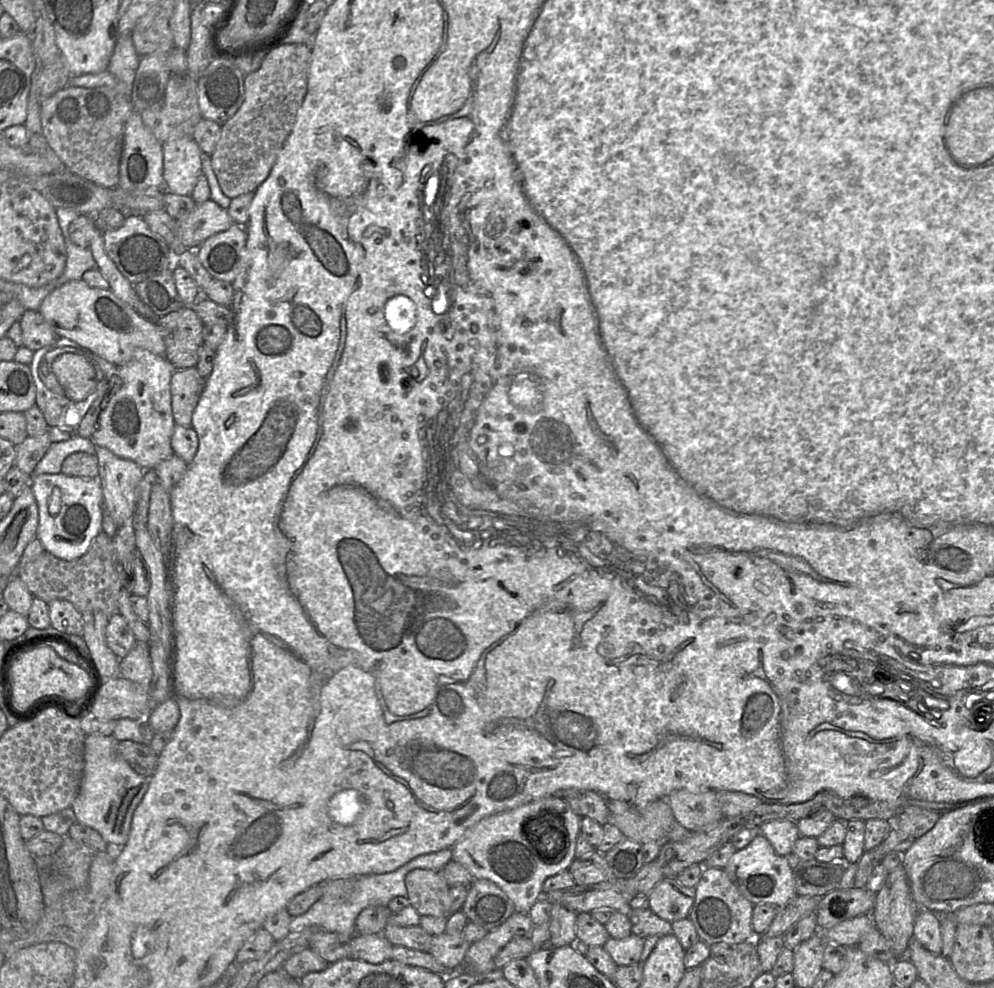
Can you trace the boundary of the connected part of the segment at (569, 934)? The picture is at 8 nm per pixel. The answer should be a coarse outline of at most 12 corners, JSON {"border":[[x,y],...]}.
{"border":[[552,905],[549,945],[574,947],[577,913]]}

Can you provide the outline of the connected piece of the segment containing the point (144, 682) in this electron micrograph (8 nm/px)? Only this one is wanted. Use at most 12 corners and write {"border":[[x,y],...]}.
{"border":[[137,642],[120,659],[120,676],[149,686],[149,645]]}

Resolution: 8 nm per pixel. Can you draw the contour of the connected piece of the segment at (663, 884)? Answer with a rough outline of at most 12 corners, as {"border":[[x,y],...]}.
{"border":[[664,878],[649,908],[673,923],[689,916],[696,887]]}

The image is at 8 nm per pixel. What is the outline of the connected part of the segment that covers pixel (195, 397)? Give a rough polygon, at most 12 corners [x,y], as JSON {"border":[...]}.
{"border":[[196,366],[171,378],[175,425],[192,426],[205,379]]}

